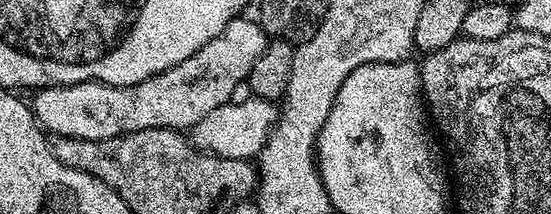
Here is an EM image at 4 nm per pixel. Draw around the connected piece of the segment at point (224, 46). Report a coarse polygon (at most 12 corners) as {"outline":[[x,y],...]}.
{"outline":[[232,20],[130,86],[63,84],[30,100],[45,133],[105,140],[190,130],[229,103],[269,37]]}

